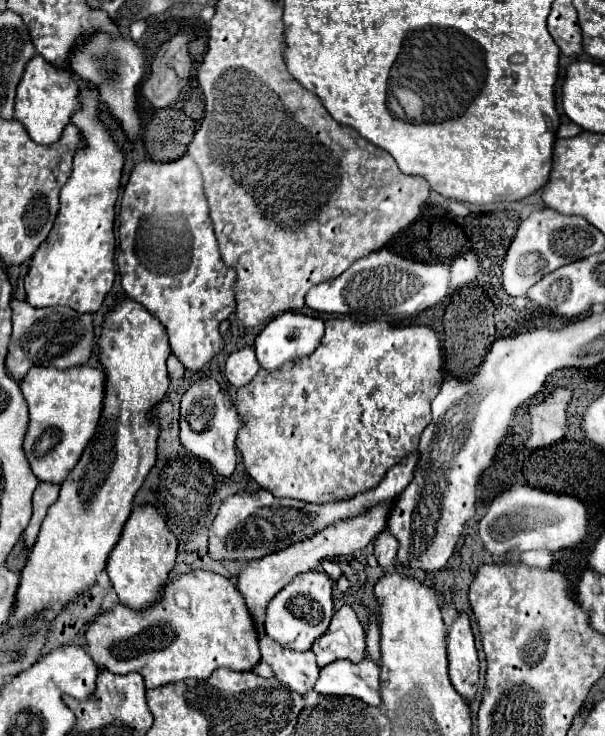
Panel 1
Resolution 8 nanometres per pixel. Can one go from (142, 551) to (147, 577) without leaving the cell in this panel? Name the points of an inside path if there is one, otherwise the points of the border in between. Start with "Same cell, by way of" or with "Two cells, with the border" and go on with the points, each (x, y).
Same cell, by way of (135, 560), (140, 575)

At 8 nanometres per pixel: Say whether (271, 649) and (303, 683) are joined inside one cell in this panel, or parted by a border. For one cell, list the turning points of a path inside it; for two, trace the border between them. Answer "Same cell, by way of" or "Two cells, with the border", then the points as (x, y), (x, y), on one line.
Same cell, by way of (279, 655)

